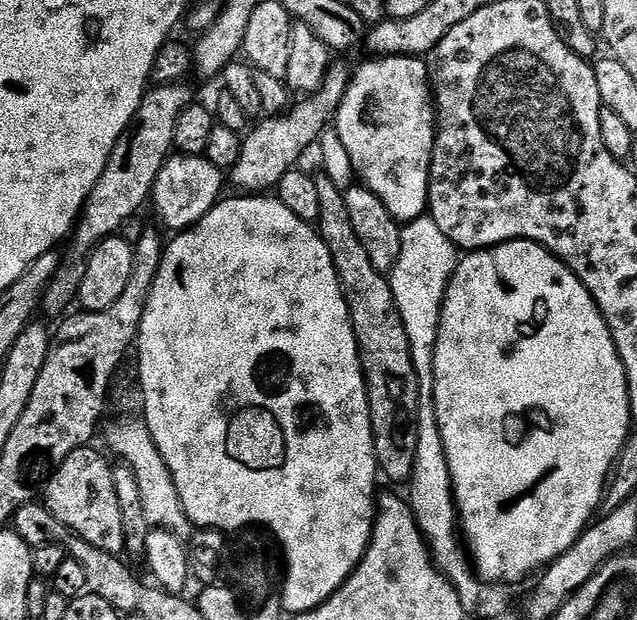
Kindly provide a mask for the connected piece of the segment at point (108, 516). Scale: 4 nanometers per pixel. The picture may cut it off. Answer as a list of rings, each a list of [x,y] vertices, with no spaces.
[[[94,446],[78,447],[59,467],[51,472],[45,484],[45,506],[61,525],[65,525],[72,535],[79,535],[89,545],[105,549],[105,553],[122,556],[125,534],[121,525],[120,506],[113,487],[112,464],[107,464],[108,456],[94,451]]]

